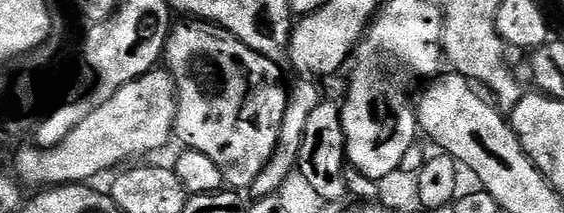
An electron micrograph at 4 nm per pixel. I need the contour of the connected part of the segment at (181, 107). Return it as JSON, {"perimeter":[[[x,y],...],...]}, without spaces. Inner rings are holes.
{"perimeter":[[[184,20],[168,35],[163,61],[168,61],[167,73],[176,91],[175,137],[181,138],[189,150],[210,156],[214,164],[223,168],[226,182],[237,192],[247,191],[255,178],[266,168],[272,153],[279,144],[279,130],[286,114],[288,90],[280,83],[280,70],[273,59],[251,50],[242,40],[238,40],[228,30],[203,20]]]}

